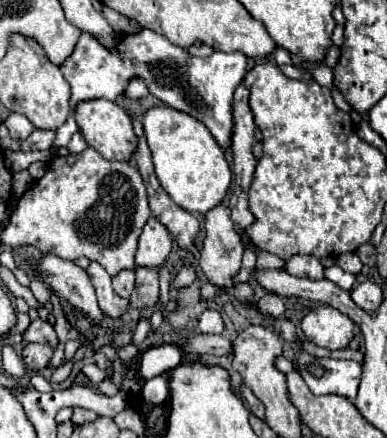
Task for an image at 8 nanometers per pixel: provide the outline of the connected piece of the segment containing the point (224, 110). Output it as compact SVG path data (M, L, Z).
M143 29L133 37L125 37L121 41L121 51L111 53L99 45L93 35L81 33L73 55L61 65L61 71L71 85L71 107L75 107L79 101L99 97L115 101L125 91L131 77L141 77L145 79L151 95L161 99L165 105L199 119L223 149L231 149L233 91L247 73L247 57L239 51L215 51L209 57L193 57L163 35L157 35L151 29Z

